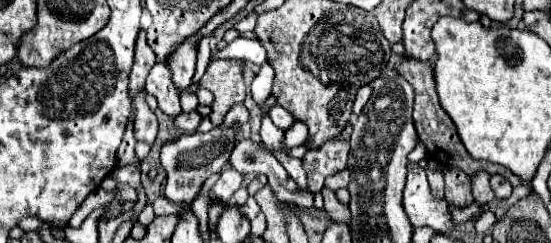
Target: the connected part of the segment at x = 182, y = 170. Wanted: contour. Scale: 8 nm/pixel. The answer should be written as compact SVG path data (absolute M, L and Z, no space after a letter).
M233 124L229 128L213 128L211 132L195 132L195 134L183 134L175 142L167 142L161 148L161 164L167 170L167 184L165 184L165 198L171 202L185 202L191 208L191 202L195 194L199 192L201 184L215 172L221 170L221 166L229 160L229 154L233 146L237 144L237 130L239 124Z

